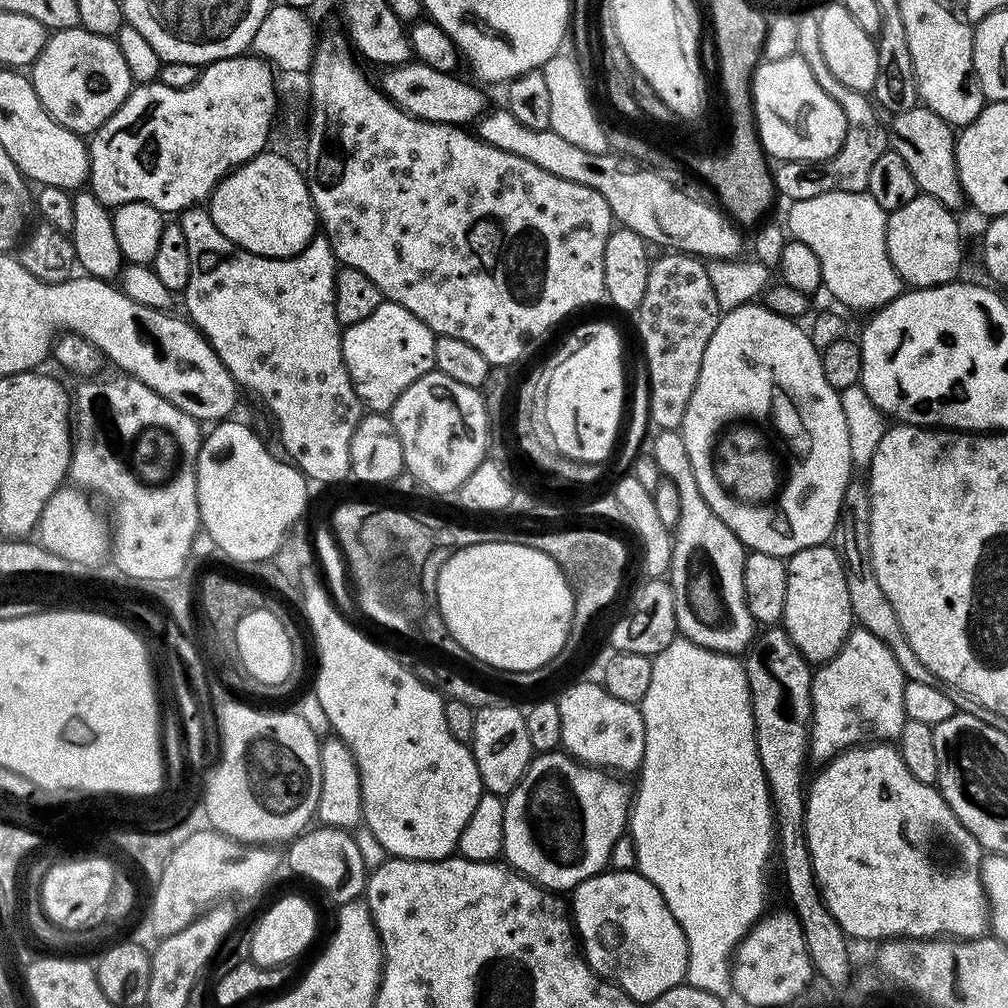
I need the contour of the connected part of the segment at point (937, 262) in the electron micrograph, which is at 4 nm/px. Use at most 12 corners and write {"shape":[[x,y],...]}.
{"shape":[[923,194],[887,213],[886,254],[913,289],[959,277],[953,209]]}

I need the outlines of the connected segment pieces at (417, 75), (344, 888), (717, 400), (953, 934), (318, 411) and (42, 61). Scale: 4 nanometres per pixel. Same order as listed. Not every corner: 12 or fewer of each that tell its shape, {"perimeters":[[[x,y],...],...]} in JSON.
{"perimeters":[[[419,62],[389,68],[379,87],[435,124],[472,126],[485,89]],[[319,825],[289,843],[286,866],[337,905],[359,899],[368,867],[355,837]],[[723,313],[678,429],[745,549],[831,541],[854,473],[793,317]],[[899,747],[806,788],[844,935],[985,935],[980,843]],[[178,223],[187,319],[309,481],[352,475],[362,405],[338,261]],[[49,35],[31,65],[41,106],[97,132],[134,87],[115,39]]]}

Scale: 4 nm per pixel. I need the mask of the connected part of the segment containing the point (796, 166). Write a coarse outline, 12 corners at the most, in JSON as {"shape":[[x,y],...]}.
{"shape":[[819,15],[797,19],[798,54],[842,106],[846,138],[823,162],[775,165],[788,202],[867,192],[889,151],[877,105],[830,71]]}

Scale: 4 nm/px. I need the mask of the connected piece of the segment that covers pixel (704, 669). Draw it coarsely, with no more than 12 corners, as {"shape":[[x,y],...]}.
{"shape":[[652,657],[627,831],[723,997],[765,915],[772,796],[748,675]]}

